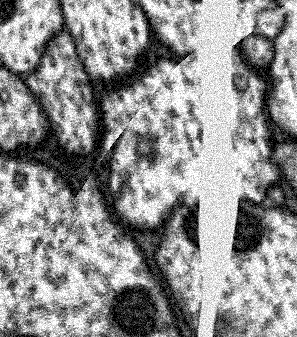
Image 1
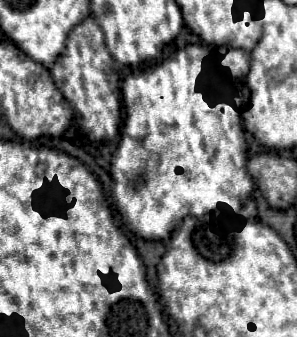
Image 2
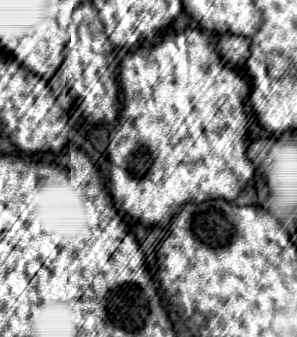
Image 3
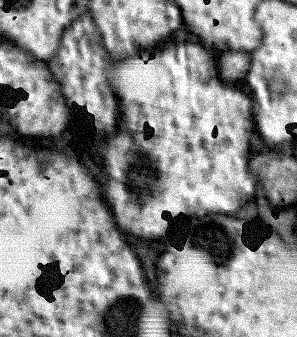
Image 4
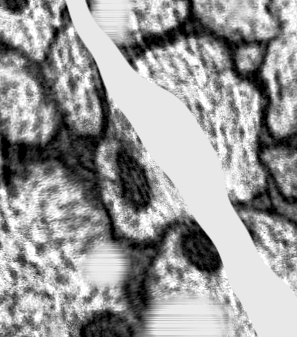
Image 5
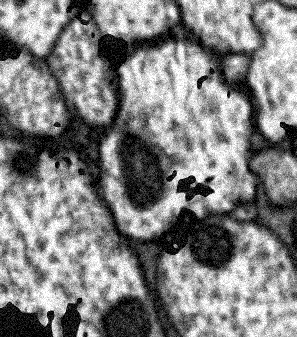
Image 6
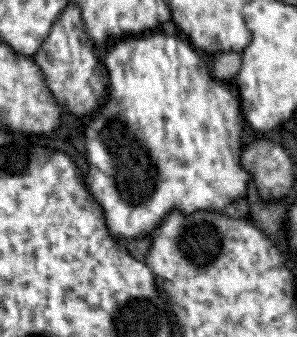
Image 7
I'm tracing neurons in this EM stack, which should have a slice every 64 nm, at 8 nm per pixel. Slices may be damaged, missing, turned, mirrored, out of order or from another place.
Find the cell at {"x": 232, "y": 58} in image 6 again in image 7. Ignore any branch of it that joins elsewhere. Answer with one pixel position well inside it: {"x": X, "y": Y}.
{"x": 226, "y": 65}

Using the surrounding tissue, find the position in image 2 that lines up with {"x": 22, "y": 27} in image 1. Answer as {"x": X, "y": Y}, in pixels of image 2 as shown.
{"x": 48, "y": 16}

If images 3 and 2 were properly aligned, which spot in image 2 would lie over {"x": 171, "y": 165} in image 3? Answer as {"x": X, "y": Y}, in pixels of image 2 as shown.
{"x": 171, "y": 179}

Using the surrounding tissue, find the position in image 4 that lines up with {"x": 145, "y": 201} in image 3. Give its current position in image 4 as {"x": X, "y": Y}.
{"x": 145, "y": 215}

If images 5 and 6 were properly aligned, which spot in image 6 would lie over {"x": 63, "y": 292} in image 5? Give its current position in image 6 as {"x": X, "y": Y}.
{"x": 79, "y": 282}

